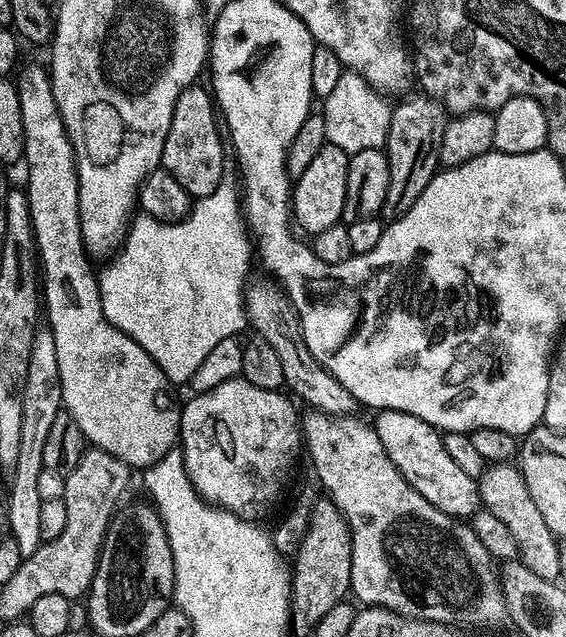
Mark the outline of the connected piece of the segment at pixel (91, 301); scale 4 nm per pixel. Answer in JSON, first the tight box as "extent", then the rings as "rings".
{"extent":[17,67,181,469],"rings":[[[29,67],[22,73],[21,79],[17,83],[17,91],[21,94],[21,116],[23,117],[23,133],[25,134],[25,154],[23,156],[24,166],[29,166],[29,191],[27,190],[27,202],[29,205],[29,217],[33,225],[33,238],[36,250],[39,252],[39,263],[45,269],[45,285],[43,281],[43,307],[49,310],[49,320],[47,326],[55,337],[55,353],[59,357],[59,377],[61,378],[61,402],[64,410],[78,423],[79,429],[85,434],[86,440],[96,450],[106,451],[116,459],[122,459],[130,468],[148,469],[154,463],[174,450],[181,433],[181,407],[173,400],[171,384],[165,378],[160,365],[148,355],[148,353],[133,340],[130,335],[125,334],[113,323],[107,321],[105,310],[101,307],[101,288],[98,276],[93,276],[93,267],[90,256],[85,250],[85,242],[81,239],[81,218],[79,217],[79,197],[77,196],[77,165],[73,157],[73,146],[69,144],[69,134],[65,131],[65,126],[61,120],[61,114],[57,108],[57,102],[53,96],[53,84],[50,76],[41,67]]]}

